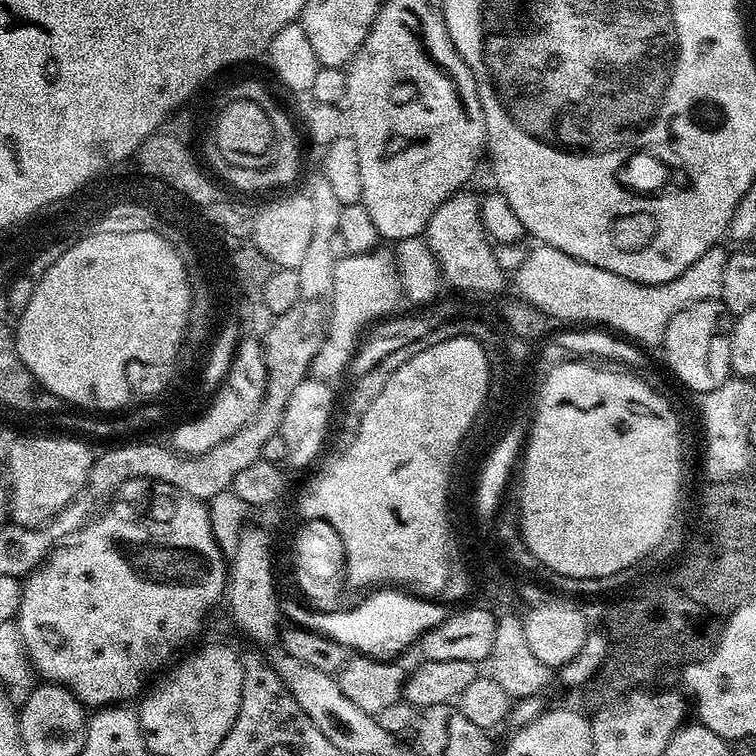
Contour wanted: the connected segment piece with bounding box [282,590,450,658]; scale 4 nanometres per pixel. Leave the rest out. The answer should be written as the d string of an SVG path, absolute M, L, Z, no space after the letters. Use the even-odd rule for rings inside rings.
M376 590L357 608L348 608L345 612L311 612L303 608L296 600L283 601L282 612L293 625L309 628L312 632L321 632L324 636L342 642L353 653L373 658L396 658L399 652L415 645L426 630L438 626L450 614L443 603L432 598L421 598L404 590Z

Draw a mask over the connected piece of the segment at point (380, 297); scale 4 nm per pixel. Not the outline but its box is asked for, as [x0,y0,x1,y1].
[311,250,402,382]

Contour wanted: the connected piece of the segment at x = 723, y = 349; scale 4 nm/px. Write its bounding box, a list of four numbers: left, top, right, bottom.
[662,300,734,394]

